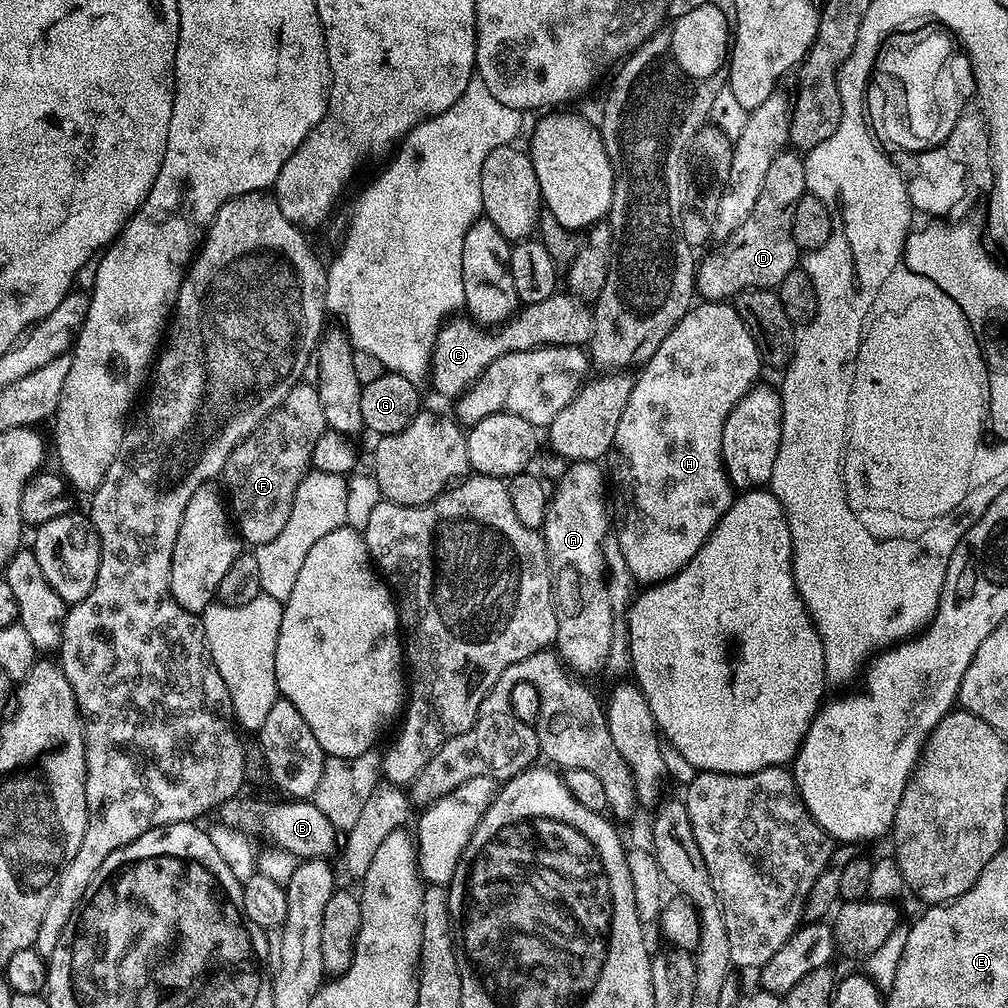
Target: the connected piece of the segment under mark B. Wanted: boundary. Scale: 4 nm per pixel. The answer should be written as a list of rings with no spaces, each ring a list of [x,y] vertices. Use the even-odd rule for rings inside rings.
[[[246,796],[230,798],[215,809],[214,816],[224,823],[221,825],[225,829],[253,838],[265,836],[272,843],[269,845],[305,860],[329,857],[335,846],[337,849],[338,831],[311,799],[292,798],[287,801],[289,804],[279,804],[276,800],[247,800]]]

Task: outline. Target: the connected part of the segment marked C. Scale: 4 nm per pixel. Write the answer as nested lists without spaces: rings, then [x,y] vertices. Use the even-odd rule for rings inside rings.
[[[558,290],[546,298],[546,302],[523,305],[519,311],[495,326],[485,326],[464,314],[453,315],[440,325],[440,333],[432,347],[430,381],[433,390],[440,396],[460,398],[484,373],[486,366],[490,366],[490,362],[506,354],[557,344],[587,345],[591,341],[596,318],[593,309],[584,304],[587,303],[580,296]]]

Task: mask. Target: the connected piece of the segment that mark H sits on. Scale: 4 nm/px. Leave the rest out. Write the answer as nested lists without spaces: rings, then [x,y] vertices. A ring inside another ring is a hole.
[[[700,302],[688,309],[688,313],[662,338],[662,346],[654,350],[654,354],[639,369],[635,377],[630,398],[626,402],[626,410],[622,410],[622,418],[618,418],[618,430],[614,430],[614,457],[616,456],[616,489],[611,489],[610,500],[616,503],[614,508],[614,533],[621,543],[622,553],[626,557],[626,566],[630,566],[632,577],[641,585],[651,586],[660,583],[662,580],[669,580],[674,574],[682,571],[698,554],[698,550],[710,538],[714,526],[726,514],[726,510],[732,505],[734,489],[728,476],[724,472],[724,459],[722,458],[722,430],[726,426],[726,418],[730,418],[730,410],[738,406],[742,397],[747,395],[752,388],[757,387],[762,365],[758,346],[754,338],[750,338],[750,330],[746,330],[746,322],[736,312],[735,307],[728,302]]]

